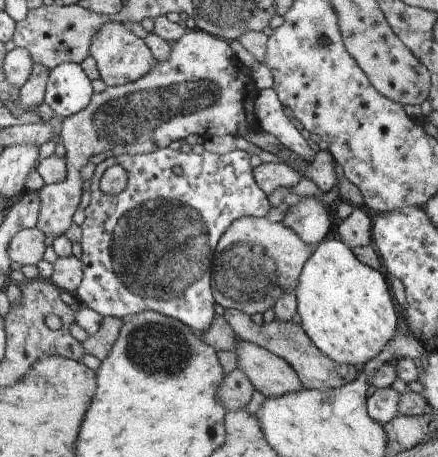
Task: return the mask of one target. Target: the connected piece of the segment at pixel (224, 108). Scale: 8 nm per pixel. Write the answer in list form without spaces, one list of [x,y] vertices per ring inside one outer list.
[[[195,28],[193,30],[187,29],[186,33],[177,41],[177,43],[175,43],[175,45],[171,46],[170,49],[170,59],[163,62],[157,61],[157,65],[155,65],[154,69],[151,69],[151,71],[149,71],[149,73],[143,78],[137,79],[135,82],[124,84],[123,86],[107,86],[107,89],[102,93],[94,93],[89,105],[87,105],[85,109],[64,119],[57,132],[61,136],[60,141],[63,142],[65,149],[67,150],[67,155],[65,157],[68,170],[66,179],[61,184],[45,185],[37,192],[41,199],[41,213],[38,215],[37,227],[39,230],[43,231],[44,235],[55,235],[56,237],[64,236],[70,229],[71,225],[73,225],[71,217],[73,217],[73,213],[77,211],[77,205],[79,205],[79,199],[81,199],[81,189],[83,189],[83,187],[81,187],[81,185],[83,185],[83,179],[81,179],[79,171],[81,171],[83,165],[87,165],[87,159],[89,159],[91,155],[100,154],[103,151],[110,150],[114,152],[115,155],[130,154],[131,156],[135,156],[136,154],[147,154],[159,151],[160,148],[170,148],[171,143],[175,143],[176,140],[182,139],[185,141],[186,139],[191,139],[191,135],[195,134],[205,139],[207,135],[225,136],[225,133],[227,133],[227,135],[245,138],[246,135],[251,133],[251,125],[253,125],[255,117],[253,117],[253,107],[251,107],[251,111],[247,113],[247,109],[249,109],[247,105],[253,105],[253,97],[257,97],[258,90],[252,77],[245,77],[245,73],[243,73],[243,65],[241,65],[241,61],[235,57],[235,53],[233,53],[232,47],[229,47],[229,43],[223,41],[223,38],[221,37],[213,37],[209,32]]]

